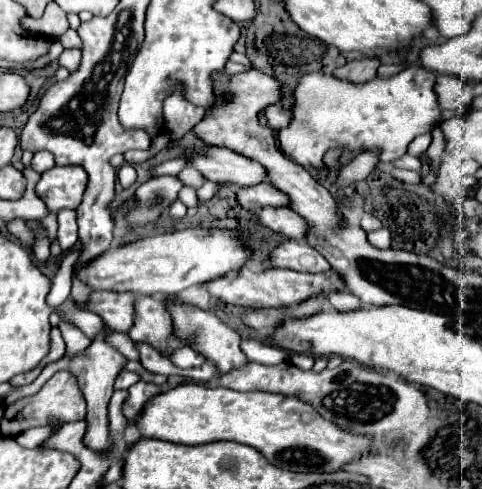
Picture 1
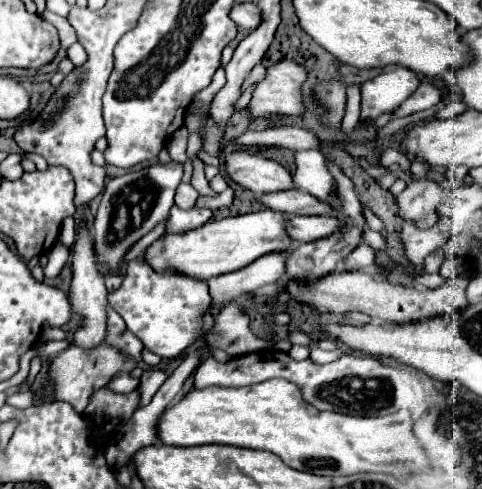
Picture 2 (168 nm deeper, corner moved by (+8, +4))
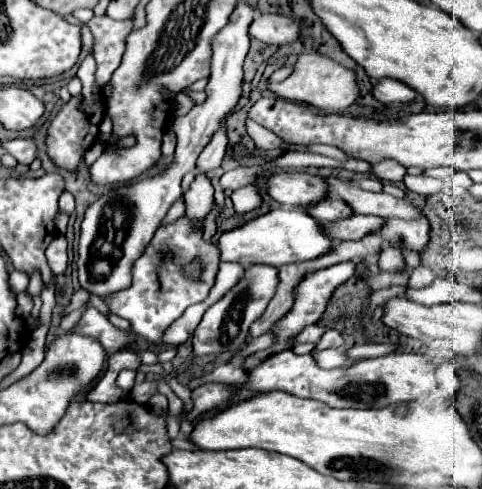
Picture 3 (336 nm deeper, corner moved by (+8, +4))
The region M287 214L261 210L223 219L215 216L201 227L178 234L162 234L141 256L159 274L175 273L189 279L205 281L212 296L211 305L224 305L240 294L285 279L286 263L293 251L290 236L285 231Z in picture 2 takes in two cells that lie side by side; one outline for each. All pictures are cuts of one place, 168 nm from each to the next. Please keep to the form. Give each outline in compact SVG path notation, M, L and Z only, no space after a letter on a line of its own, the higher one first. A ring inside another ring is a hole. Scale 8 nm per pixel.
M266 208L234 217L224 217L223 219L215 216L206 221L201 227L192 228L189 231L178 234L165 232L162 237L156 239L144 250L141 259L159 274L175 273L189 277L189 279L207 282L211 277L218 277L224 275L224 273L243 269L243 267L247 267L248 264L268 253L286 251L288 248L293 247L290 236L284 228L285 218L287 218L287 214Z
M293 247L286 251L268 253L243 269L211 277L207 281L212 296L211 305L224 305L240 294L254 293L256 289L285 279L287 259Z

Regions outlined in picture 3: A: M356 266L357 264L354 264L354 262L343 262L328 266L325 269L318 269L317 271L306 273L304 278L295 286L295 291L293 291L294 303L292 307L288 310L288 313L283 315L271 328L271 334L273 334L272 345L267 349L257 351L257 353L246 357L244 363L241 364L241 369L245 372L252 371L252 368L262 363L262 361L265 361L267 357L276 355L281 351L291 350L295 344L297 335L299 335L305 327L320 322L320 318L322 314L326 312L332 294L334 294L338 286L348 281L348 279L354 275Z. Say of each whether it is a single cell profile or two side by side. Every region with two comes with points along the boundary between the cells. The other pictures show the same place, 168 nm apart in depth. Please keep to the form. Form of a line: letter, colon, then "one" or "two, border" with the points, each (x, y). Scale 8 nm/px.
A: one

